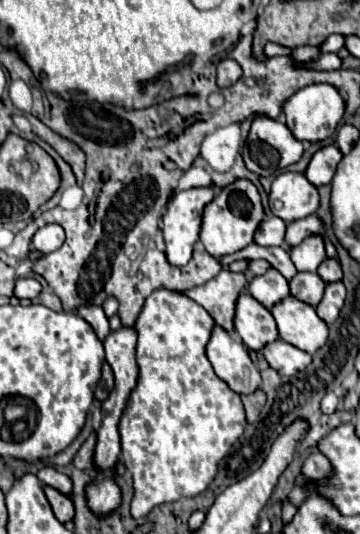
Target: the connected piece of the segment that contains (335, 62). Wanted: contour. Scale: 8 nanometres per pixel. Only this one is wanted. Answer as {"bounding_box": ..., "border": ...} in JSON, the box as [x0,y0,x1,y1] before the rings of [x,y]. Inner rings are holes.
{"bounding_box":[307,52,343,70],"border":[[[327,52],[327,54],[321,54],[321,58],[317,62],[309,62],[307,66],[315,68],[315,70],[339,70],[343,66],[343,60],[337,54]]]}

